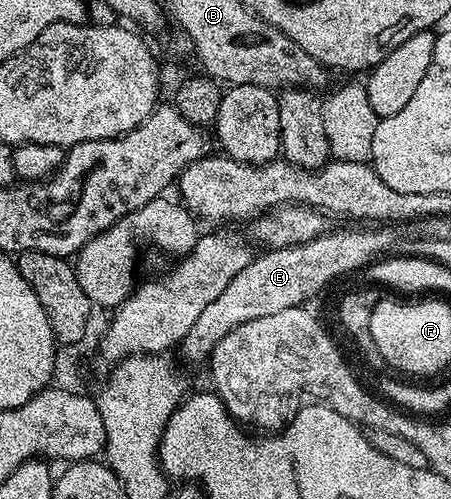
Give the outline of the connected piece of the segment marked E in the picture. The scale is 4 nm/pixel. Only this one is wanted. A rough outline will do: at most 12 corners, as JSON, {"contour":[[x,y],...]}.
{"contour":[[329,230],[256,255],[179,345],[201,365],[244,322],[303,306],[399,232]]}

